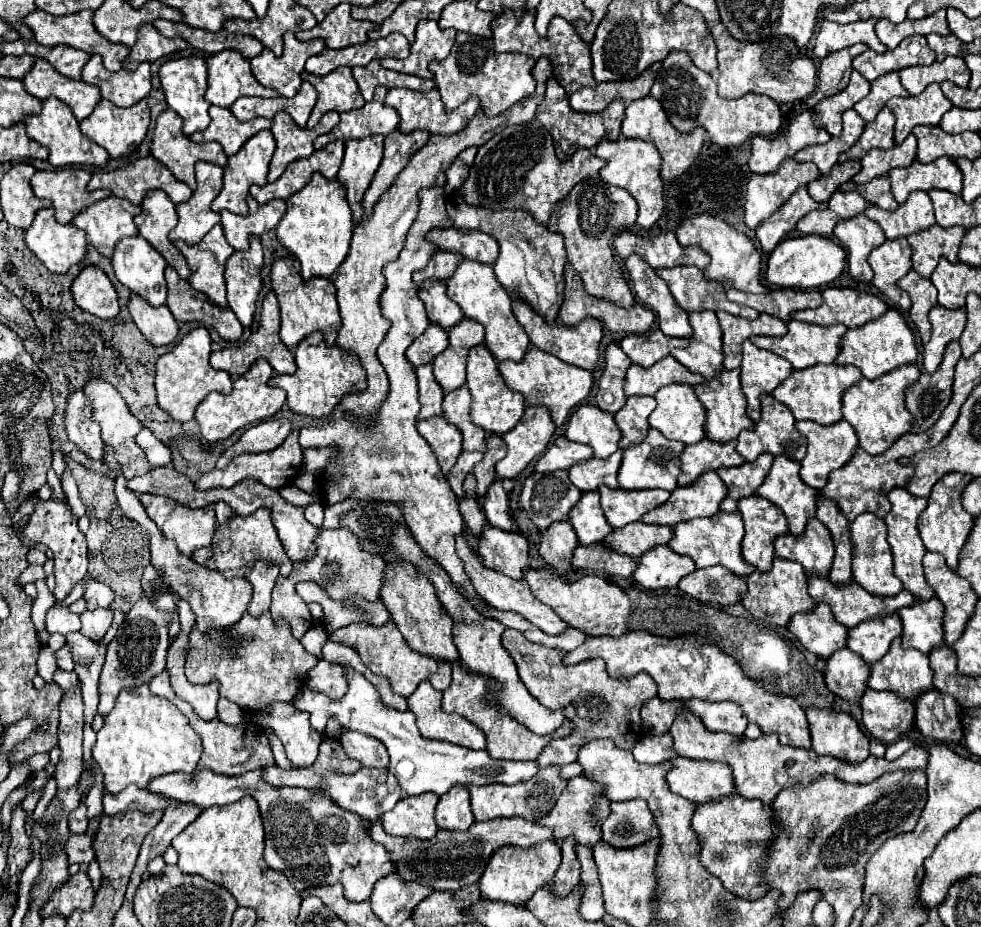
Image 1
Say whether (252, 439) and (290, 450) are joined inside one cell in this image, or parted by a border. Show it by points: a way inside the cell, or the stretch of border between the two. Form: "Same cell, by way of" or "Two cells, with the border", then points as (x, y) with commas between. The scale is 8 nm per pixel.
Two cells, with the border (216, 468), (224, 469), (235, 457), (243, 453), (271, 452), (285, 442), (285, 439), (292, 433), (292, 430)

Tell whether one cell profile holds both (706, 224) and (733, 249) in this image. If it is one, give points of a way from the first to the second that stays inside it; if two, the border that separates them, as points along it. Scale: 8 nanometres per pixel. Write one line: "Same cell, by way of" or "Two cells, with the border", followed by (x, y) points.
Same cell, by way of (720, 238)

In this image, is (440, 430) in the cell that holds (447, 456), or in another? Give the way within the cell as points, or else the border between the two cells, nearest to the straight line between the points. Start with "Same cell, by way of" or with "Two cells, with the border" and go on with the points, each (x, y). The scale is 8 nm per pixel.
Same cell, by way of (441, 444)

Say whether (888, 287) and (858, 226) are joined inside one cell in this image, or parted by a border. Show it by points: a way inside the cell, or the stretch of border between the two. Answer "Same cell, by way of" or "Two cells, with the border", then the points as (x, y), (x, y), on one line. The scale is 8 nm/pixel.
Two cells, with the border (871, 283), (874, 273), (868, 262), (869, 255), (875, 247), (879, 247), (879, 245), (888, 240)

